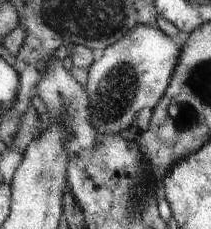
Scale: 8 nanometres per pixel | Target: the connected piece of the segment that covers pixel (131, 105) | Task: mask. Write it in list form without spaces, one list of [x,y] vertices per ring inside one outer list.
[[[135,27],[129,35],[114,46],[98,54],[87,75],[91,118],[95,131],[103,135],[121,134],[133,124],[139,109],[154,109],[166,95],[174,72],[177,70],[181,48],[156,27]]]

